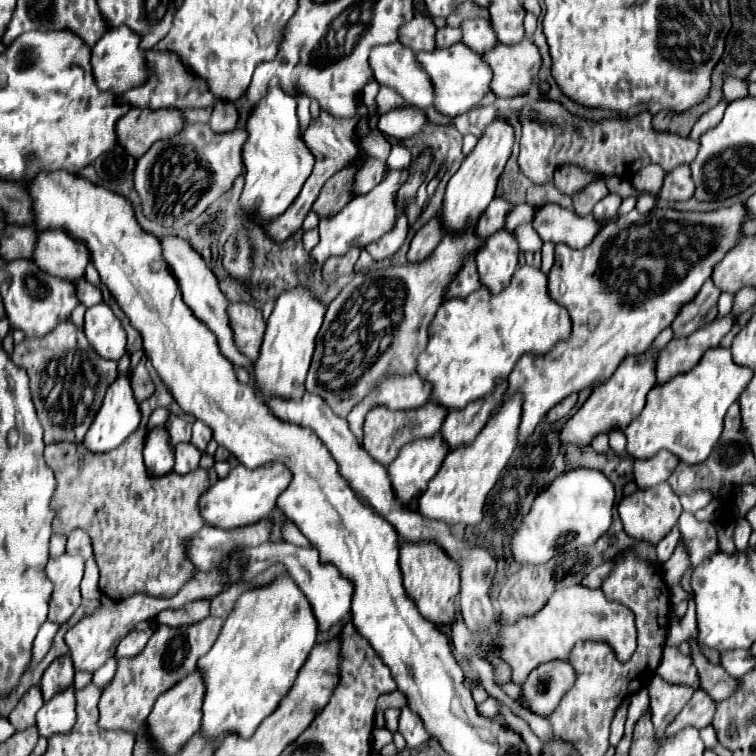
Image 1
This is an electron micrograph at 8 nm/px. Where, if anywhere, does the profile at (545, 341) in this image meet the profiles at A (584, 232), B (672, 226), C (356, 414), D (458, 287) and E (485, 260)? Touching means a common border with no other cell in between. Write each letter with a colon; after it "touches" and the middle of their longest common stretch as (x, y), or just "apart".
A: apart
B: touches (555, 343)
C: touches (426, 383)
D: touches (463, 297)
E: touches (504, 288)

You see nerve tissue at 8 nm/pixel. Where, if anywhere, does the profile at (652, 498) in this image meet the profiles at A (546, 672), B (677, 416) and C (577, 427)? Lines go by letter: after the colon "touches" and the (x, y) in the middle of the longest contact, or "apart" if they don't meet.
A: apart
B: apart
C: apart

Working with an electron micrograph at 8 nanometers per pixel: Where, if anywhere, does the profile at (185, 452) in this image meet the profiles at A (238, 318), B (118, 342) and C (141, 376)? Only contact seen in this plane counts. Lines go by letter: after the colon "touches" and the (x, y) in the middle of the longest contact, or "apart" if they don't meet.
A: apart
B: apart
C: apart

